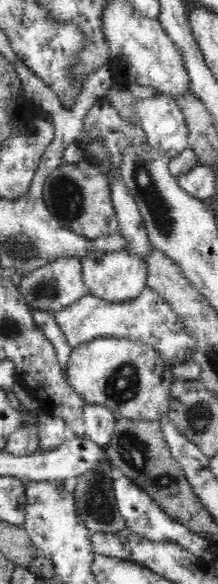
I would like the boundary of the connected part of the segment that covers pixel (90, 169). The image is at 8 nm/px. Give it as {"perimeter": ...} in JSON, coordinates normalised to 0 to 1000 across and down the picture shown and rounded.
{"perimeter":[[[381,274],[326,283],[280,279],[206,307],[197,342],[243,373],[353,402],[436,409],[541,396],[546,377],[514,349],[491,303],[454,286],[408,276]]]}

